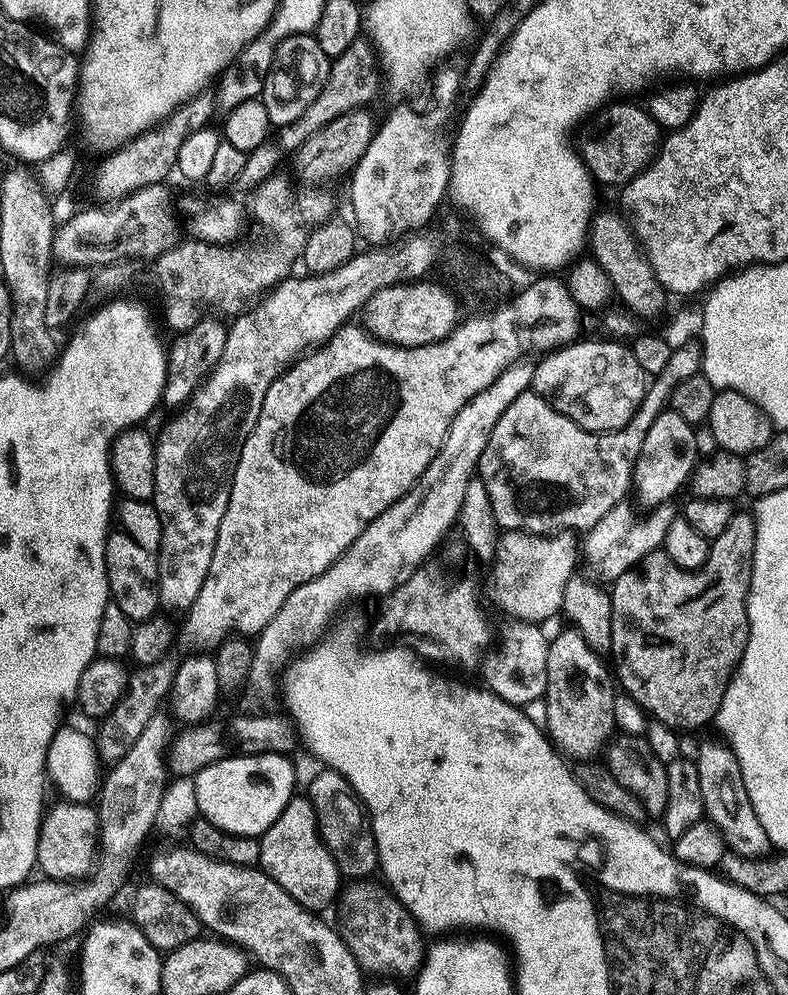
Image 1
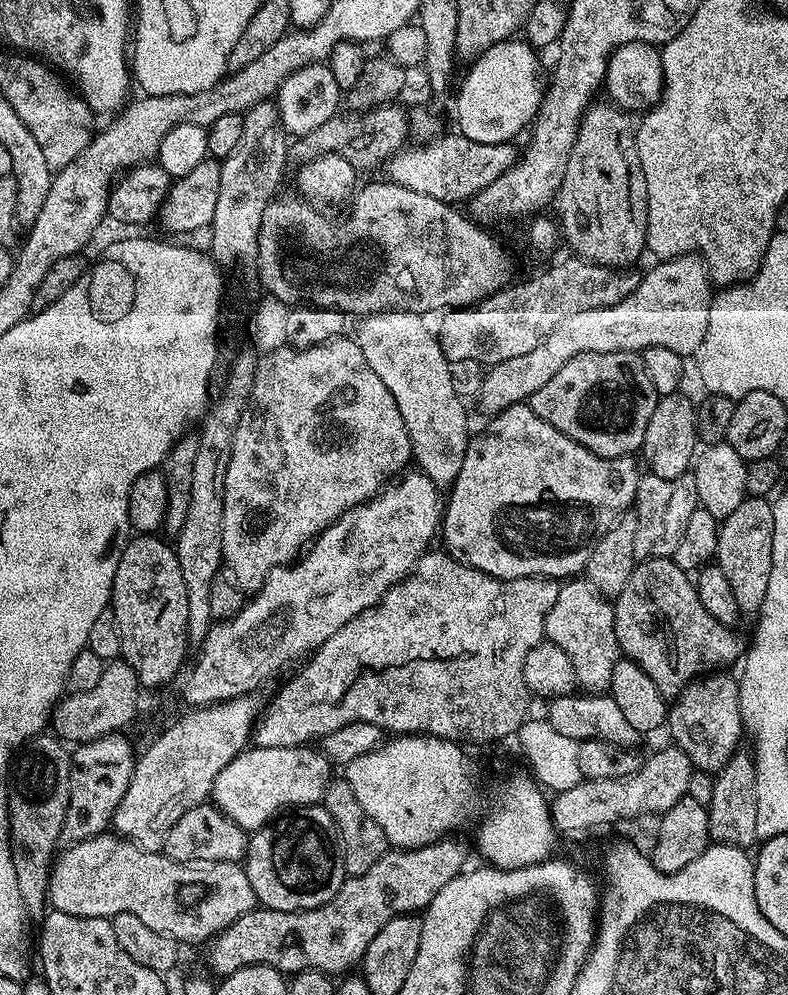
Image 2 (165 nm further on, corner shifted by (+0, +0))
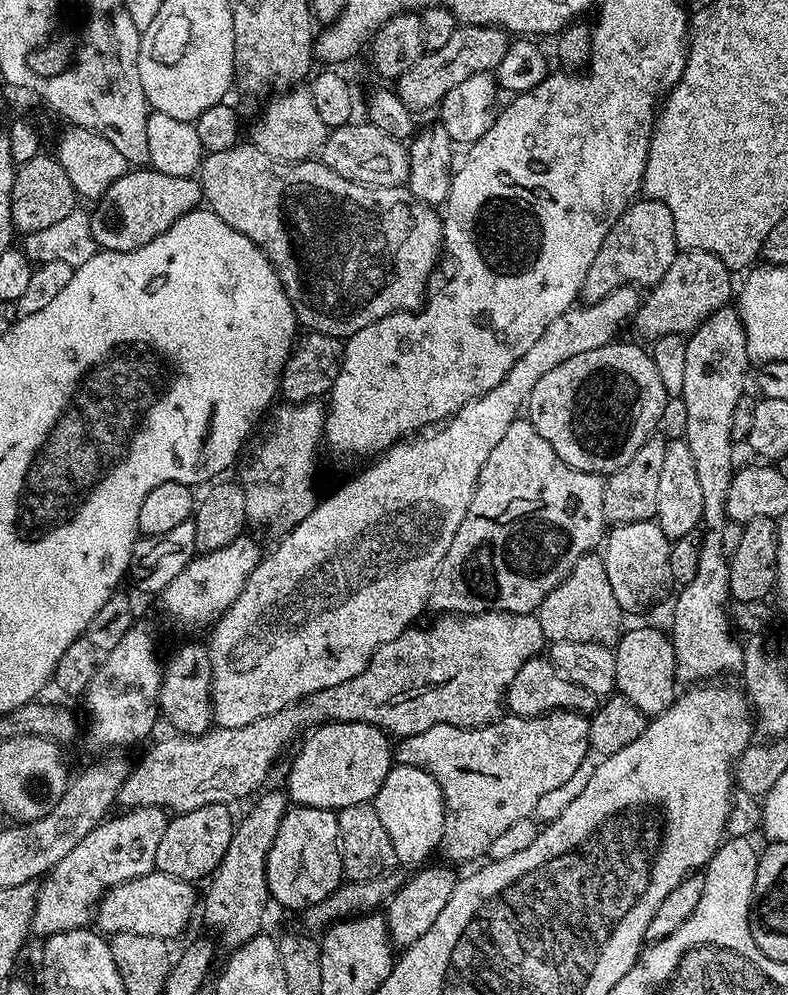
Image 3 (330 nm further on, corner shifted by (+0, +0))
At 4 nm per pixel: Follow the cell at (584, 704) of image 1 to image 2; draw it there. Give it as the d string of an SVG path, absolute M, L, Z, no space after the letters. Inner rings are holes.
M568 578L560 584L558 598L546 614L544 634L549 644L566 650L570 666L574 666L577 685L588 694L608 692L610 678L622 653L616 637L616 610L613 601L600 592L586 578Z

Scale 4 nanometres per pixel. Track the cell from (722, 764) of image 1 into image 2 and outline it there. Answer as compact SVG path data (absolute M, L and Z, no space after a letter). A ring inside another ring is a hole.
M714 672L699 677L688 684L669 707L666 721L673 745L688 755L697 771L715 774L738 751L745 726L741 718L739 683L723 672Z

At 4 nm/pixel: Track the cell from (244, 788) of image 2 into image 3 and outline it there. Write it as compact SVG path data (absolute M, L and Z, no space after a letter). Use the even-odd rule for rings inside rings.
M325 722L308 738L288 772L286 795L293 805L339 810L375 801L386 774L394 767L394 744L389 733L362 722Z

